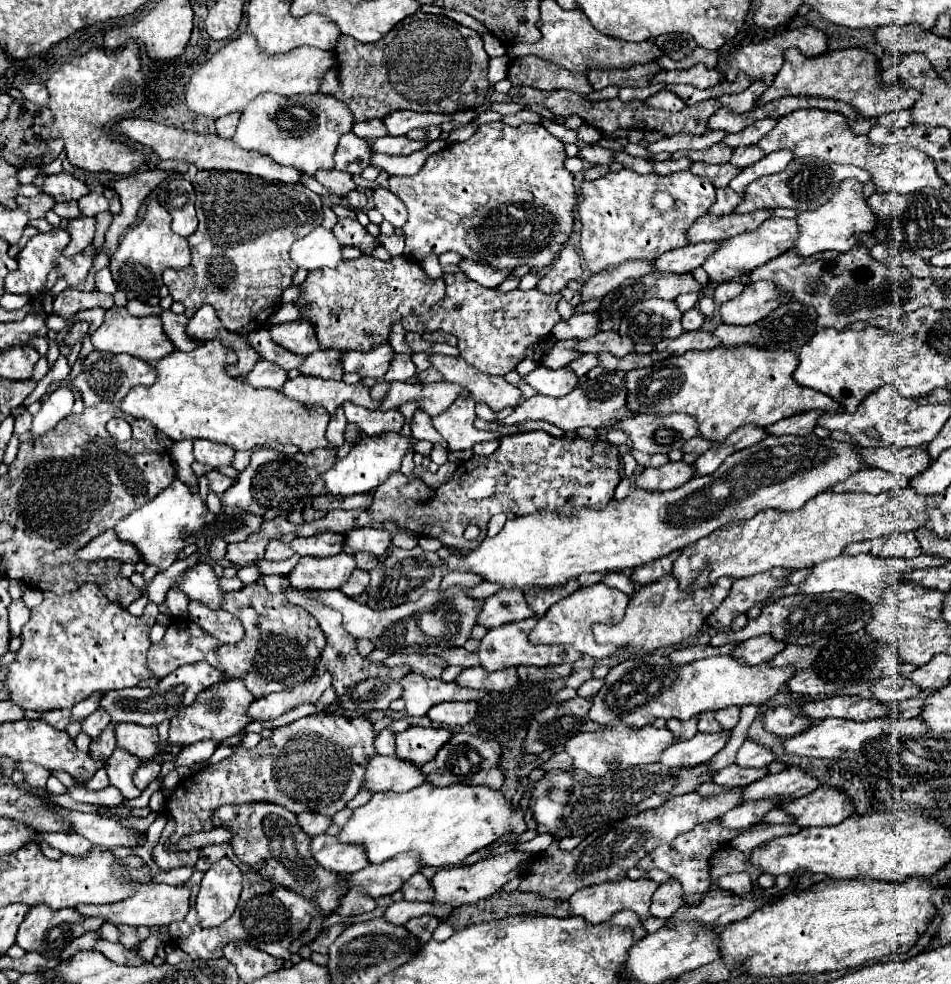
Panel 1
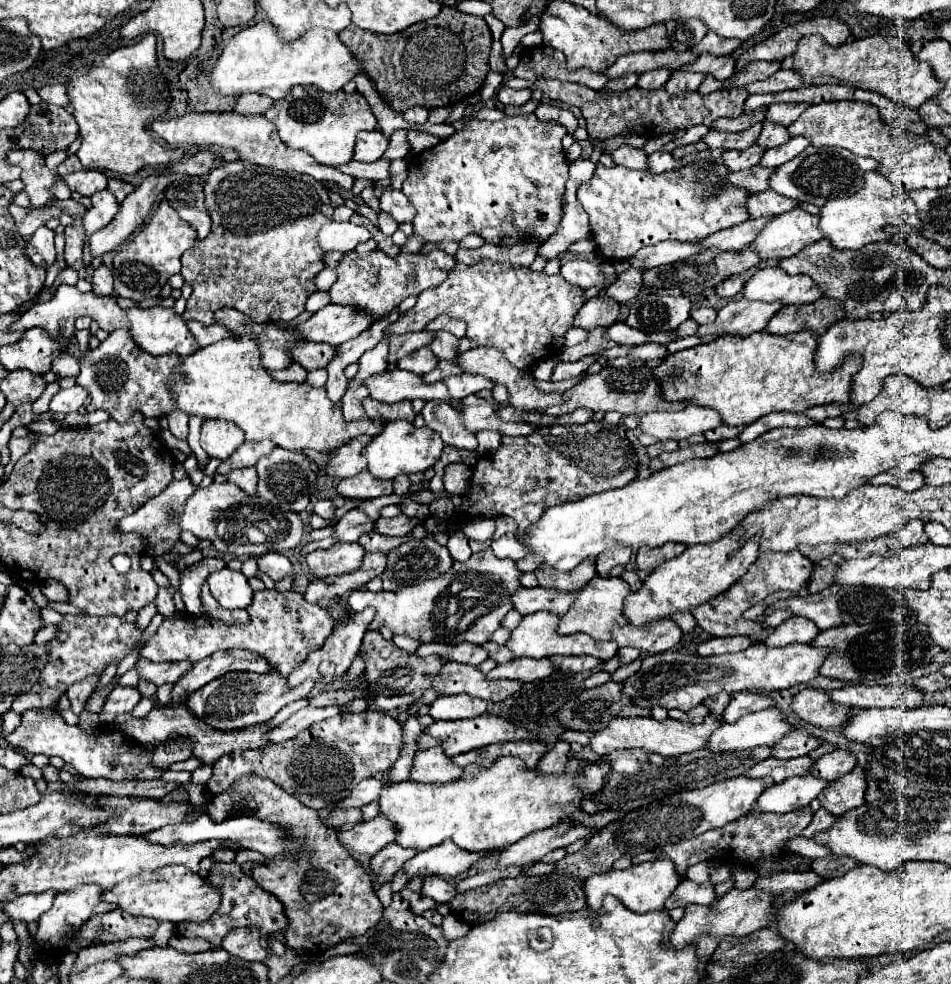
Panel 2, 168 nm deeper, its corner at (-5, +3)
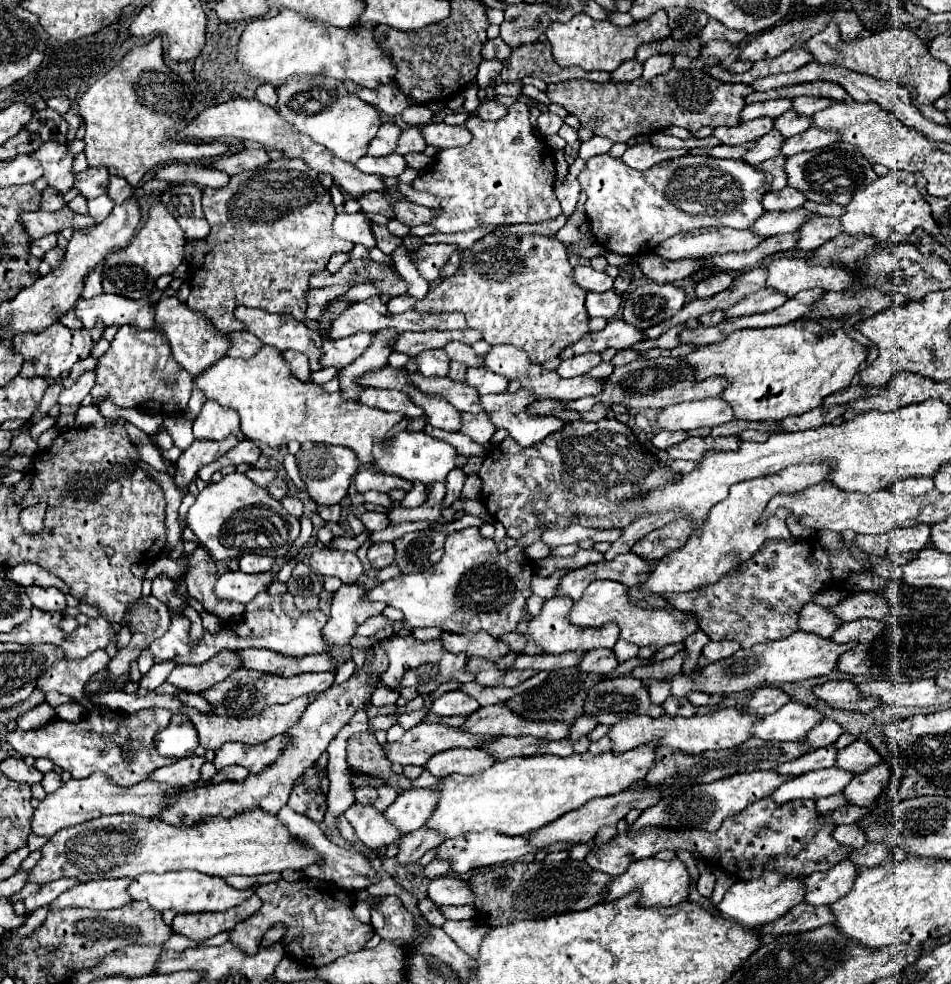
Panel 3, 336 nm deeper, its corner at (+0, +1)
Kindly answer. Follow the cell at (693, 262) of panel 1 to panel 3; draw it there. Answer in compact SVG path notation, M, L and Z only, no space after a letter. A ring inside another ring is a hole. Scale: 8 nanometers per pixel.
M805 208L793 210L793 212L765 212L761 218L757 218L757 222L753 222L751 230L755 236L761 236L761 238L771 238L783 232L793 232L797 230L797 226L801 226L801 222L805 222L805 214L811 214L811 212L807 212Z

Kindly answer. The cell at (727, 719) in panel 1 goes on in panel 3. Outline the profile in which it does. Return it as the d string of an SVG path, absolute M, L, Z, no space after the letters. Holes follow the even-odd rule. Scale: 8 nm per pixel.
M759 688L753 692L753 698L749 702L745 702L743 706L739 706L739 712L741 714L757 714L757 716L765 716L765 714L771 714L773 710L779 710L785 702L789 702L791 696L785 694L783 690L777 690L777 688Z

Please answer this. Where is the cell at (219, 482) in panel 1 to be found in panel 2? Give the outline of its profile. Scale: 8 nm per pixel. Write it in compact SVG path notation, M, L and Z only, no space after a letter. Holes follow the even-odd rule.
M250 466L250 468L240 468L240 470L232 470L228 474L228 480L240 488L244 488L246 492L250 494L256 494L254 490L254 482L258 482L258 474L256 474L256 468Z

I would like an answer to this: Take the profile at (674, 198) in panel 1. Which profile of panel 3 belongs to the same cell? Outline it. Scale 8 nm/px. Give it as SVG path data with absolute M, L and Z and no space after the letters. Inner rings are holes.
M607 154L593 156L587 160L585 170L577 176L581 190L587 194L585 214L591 224L591 234L599 246L607 252L615 252L621 256L639 256L653 252L665 238L675 236L679 232L695 230L695 228L749 228L755 218L759 218L765 210L761 210L761 194L765 194L765 174L757 172L749 164L741 160L717 160L711 156L683 156L673 158L669 162L661 162L645 172L633 170L625 166L619 158L611 158Z

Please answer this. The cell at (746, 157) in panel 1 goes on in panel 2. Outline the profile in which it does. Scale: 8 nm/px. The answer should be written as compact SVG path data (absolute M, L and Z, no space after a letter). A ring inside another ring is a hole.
M764 124L764 130L758 138L758 144L768 150L768 148L776 148L780 144L786 144L788 140L790 140L790 134L788 134L786 126L782 126L782 124Z

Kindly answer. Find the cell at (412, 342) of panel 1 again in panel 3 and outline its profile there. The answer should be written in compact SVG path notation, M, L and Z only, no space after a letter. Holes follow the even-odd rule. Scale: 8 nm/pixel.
M449 342L449 346L443 348L449 356L449 360L457 360L463 362L465 366L481 366L481 356L477 356L471 346L461 344L461 342Z

